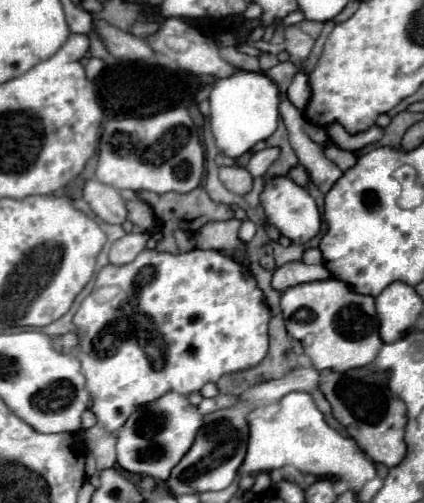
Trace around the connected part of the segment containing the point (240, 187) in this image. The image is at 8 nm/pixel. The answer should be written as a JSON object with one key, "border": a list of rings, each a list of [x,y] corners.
{"border":[[[220,167],[218,177],[232,193],[246,195],[252,189],[252,175],[242,167]]]}

